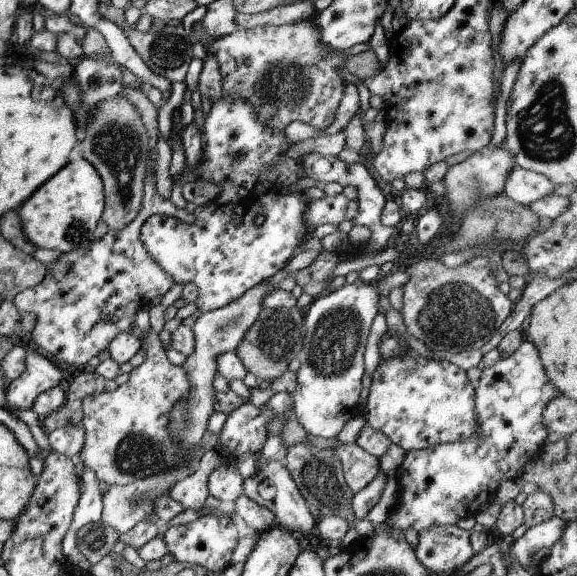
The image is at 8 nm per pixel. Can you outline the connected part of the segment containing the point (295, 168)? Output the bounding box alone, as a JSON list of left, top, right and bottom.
[140,89,312,313]

